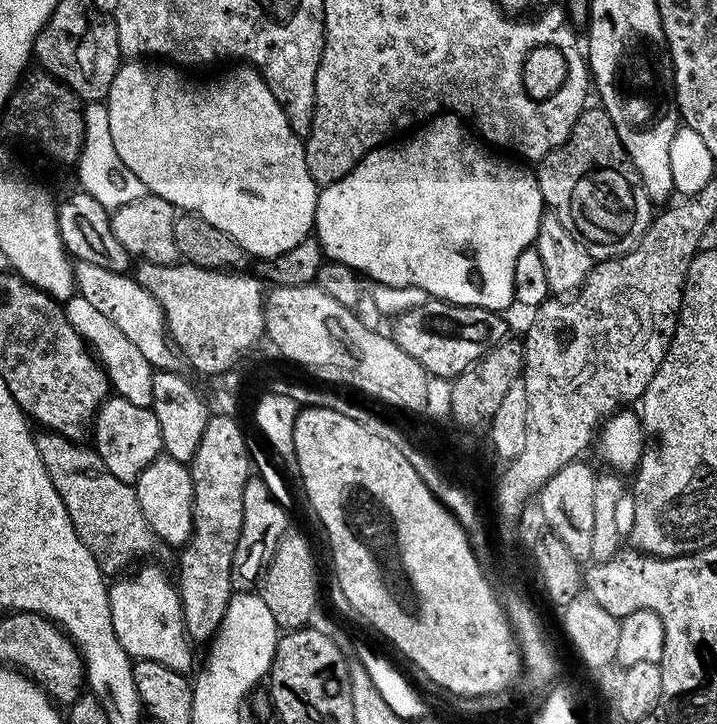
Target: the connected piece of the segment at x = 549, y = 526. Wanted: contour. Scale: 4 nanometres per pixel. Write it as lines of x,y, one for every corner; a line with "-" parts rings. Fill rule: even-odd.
573,462
562,466
562,470
554,474
554,478
541,486
538,501
540,500
540,516
544,519
543,527
559,538
562,546
570,550
575,560
588,562
592,560
590,549
594,530
594,486
598,472
584,463

